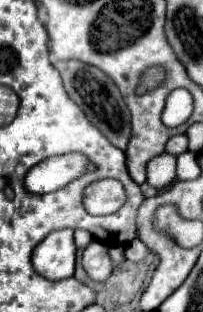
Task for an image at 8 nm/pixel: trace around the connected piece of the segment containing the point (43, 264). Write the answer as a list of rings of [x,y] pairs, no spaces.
[[[56,229],[48,233],[32,253],[36,273],[50,281],[72,277],[74,261],[76,261],[74,229]]]

